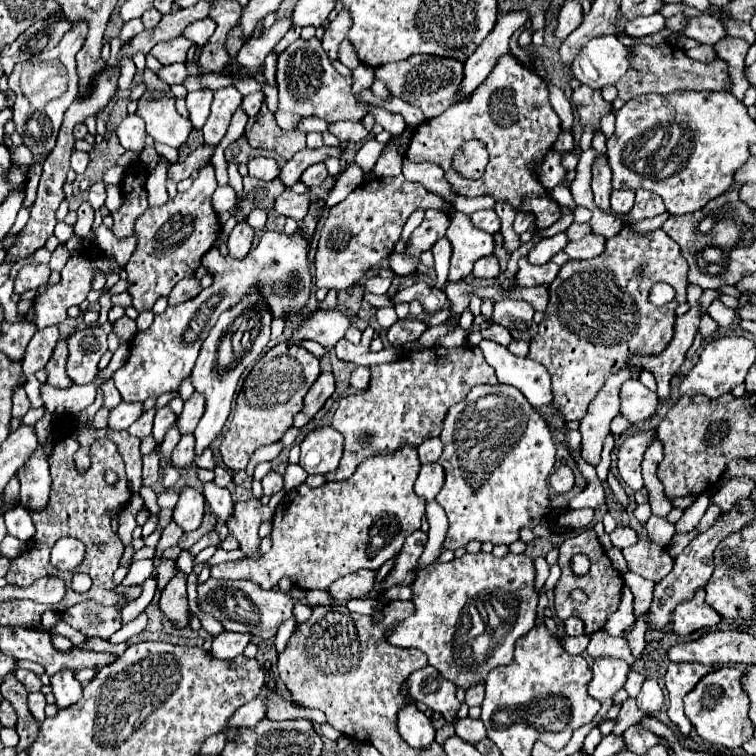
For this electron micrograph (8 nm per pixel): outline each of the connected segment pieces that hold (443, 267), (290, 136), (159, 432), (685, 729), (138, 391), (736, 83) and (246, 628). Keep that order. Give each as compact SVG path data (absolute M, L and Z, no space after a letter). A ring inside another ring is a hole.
M447 237L439 239L433 245L433 257L435 257L435 271L437 271L437 285L443 285L449 273L449 259L451 259L451 243Z
M263 101L261 111L255 117L249 117L245 127L245 137L253 149L267 145L275 149L283 159L291 159L297 151L305 149L305 133L303 131L283 131L277 123L273 113Z
M165 405L165 407L161 407L161 409L157 409L157 415L155 415L155 425L153 425L153 437L155 437L155 441L157 443L161 443L163 441L163 435L165 435L165 431L173 425L173 421L177 419L177 415Z
M669 663L667 675L663 677L667 695L669 695L669 709L667 715L671 723L675 723L683 737L689 737L693 725L683 713L683 697L715 667L707 667L701 663Z
M275 231L263 233L259 245L241 261L233 257L221 257L217 247L207 251L201 263L209 271L213 271L215 275L213 285L209 289L203 289L191 301L185 301L177 307L167 307L163 315L155 317L153 325L147 331L137 333L135 339L129 343L129 351L131 351L129 359L119 371L113 373L115 387L119 389L123 401L143 403L149 397L159 397L167 391L177 391L181 381L187 375L191 375L191 369L199 355L199 347L203 339L209 335L217 317L223 311L227 311L231 305L235 305L253 287L261 291L263 299L271 307L273 317L285 315L287 319L295 319L303 311L311 295L307 253L309 253L309 243L299 231L293 237Z
M727 37L727 39L721 39L717 45L715 45L715 51L717 55L729 65L729 77L731 77L731 93L737 97L737 99L743 99L745 91L749 89L749 83L743 75L743 69L745 69L745 55L749 51L749 43L745 39L739 39L739 37Z
M209 579L207 583L199 585L199 609L205 613L213 613L227 631L249 633L253 637L271 639L275 637L279 625L291 617L293 599L289 593L279 589L261 589L251 581L217 581Z

